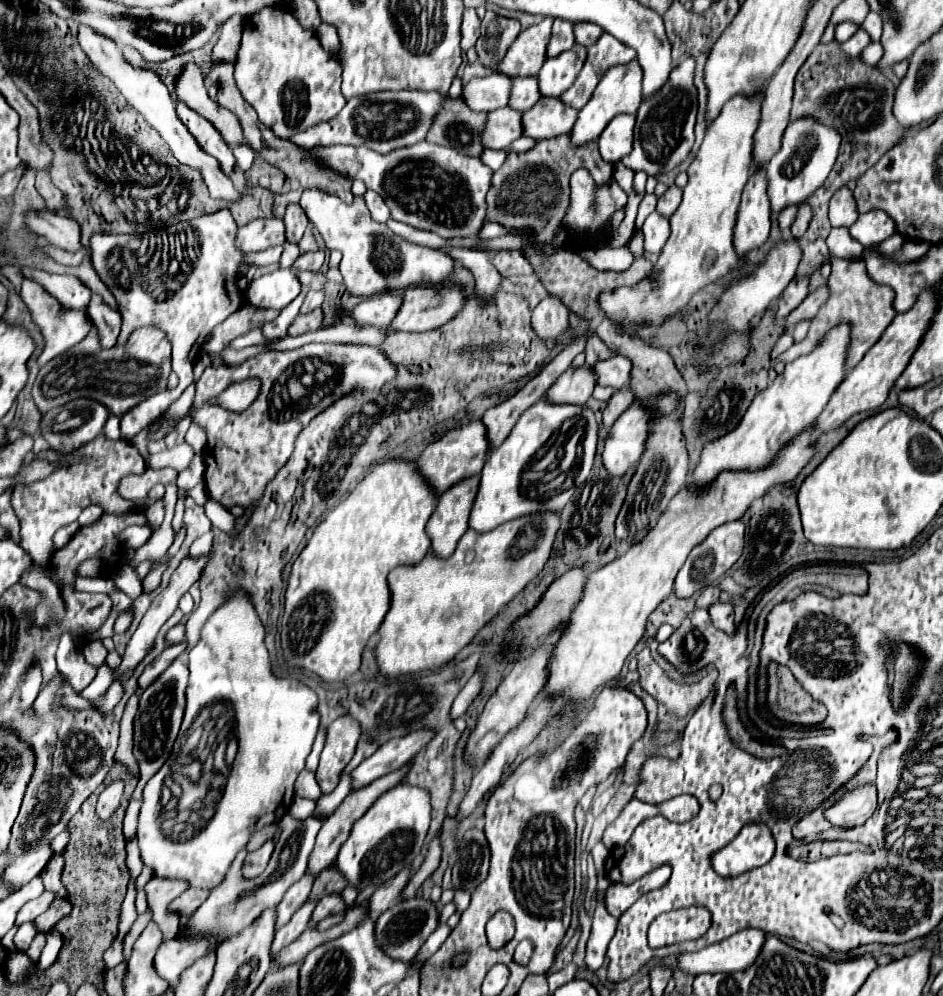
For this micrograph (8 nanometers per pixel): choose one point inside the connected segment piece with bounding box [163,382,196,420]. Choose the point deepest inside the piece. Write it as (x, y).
(178, 408)

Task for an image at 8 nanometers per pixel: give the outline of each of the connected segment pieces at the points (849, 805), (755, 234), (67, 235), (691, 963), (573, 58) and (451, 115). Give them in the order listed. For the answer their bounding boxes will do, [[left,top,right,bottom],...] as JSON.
[[825,784,877,828],[733,170,771,256],[27,212,83,252],[677,928,767,976],[539,44,587,96],[427,96,487,156]]

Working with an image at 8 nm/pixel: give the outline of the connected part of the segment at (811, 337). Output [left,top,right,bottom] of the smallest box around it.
[777,258,897,370]

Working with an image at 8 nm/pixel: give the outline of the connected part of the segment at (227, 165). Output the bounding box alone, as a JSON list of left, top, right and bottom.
[177,100,235,174]

